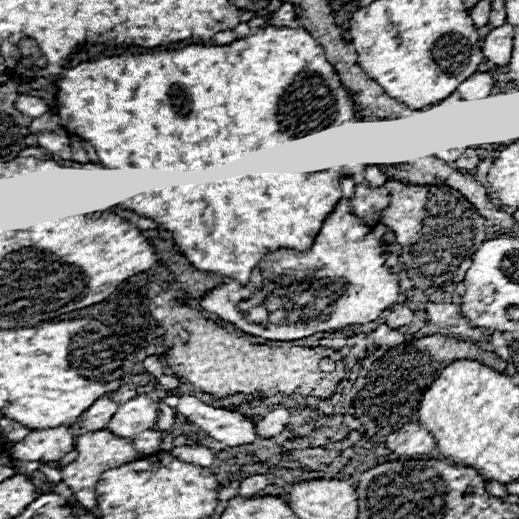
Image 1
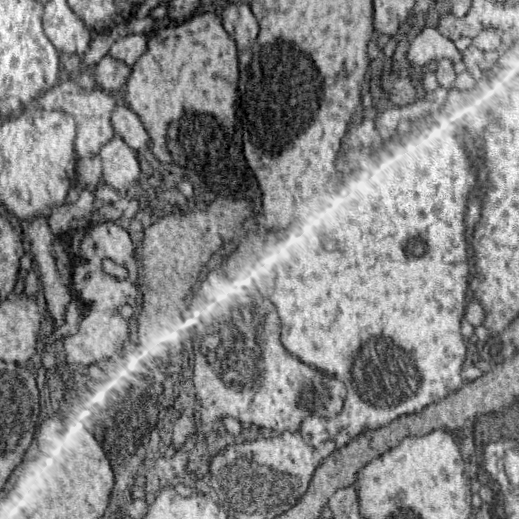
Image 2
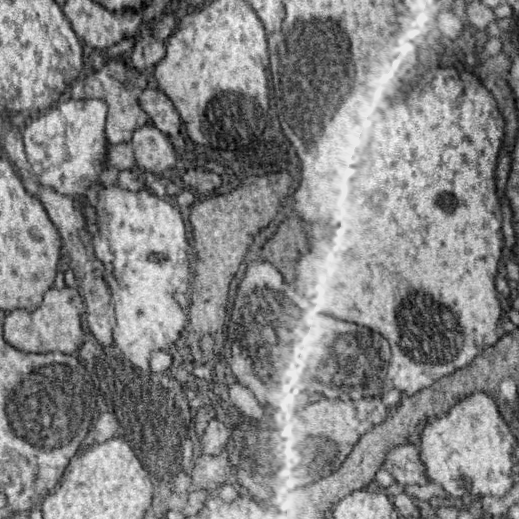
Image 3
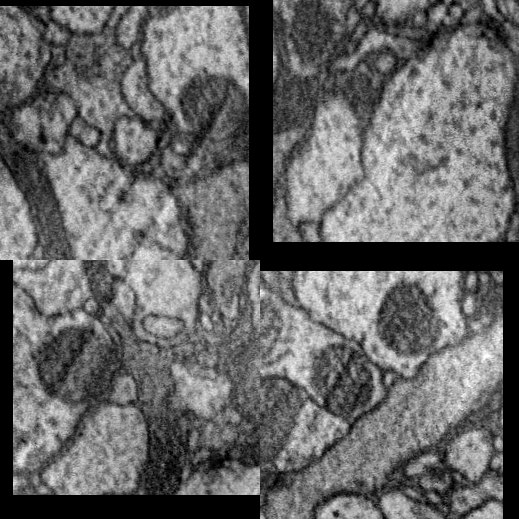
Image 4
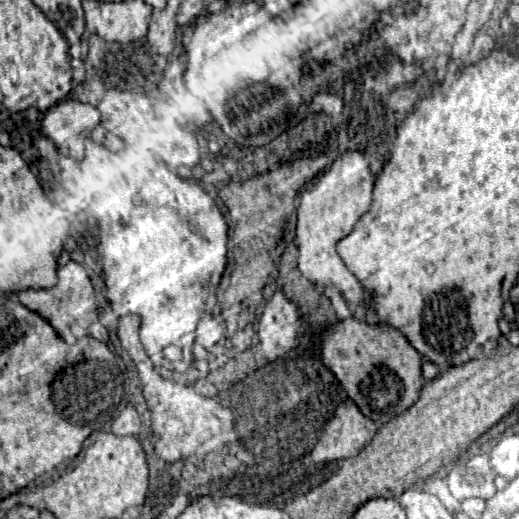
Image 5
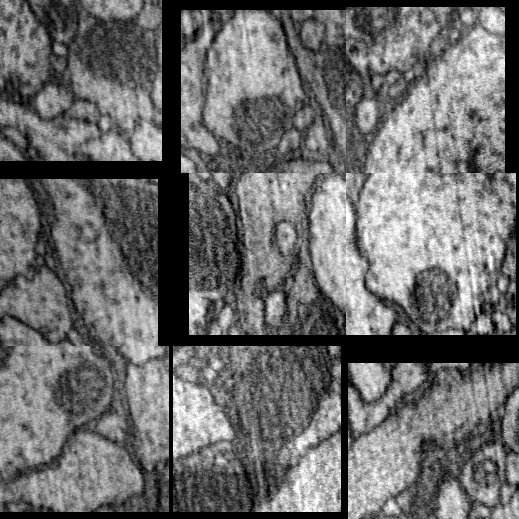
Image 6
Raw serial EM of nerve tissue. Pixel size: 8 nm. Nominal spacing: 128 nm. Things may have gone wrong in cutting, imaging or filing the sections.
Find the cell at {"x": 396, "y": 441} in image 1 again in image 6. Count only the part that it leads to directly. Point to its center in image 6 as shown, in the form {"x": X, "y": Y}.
{"x": 112, "y": 427}

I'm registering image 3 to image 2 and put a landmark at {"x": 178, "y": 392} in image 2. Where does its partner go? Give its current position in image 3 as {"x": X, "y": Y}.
{"x": 211, "y": 389}

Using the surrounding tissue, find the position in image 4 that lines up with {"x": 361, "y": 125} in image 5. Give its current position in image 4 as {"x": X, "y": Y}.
{"x": 347, "y": 94}

